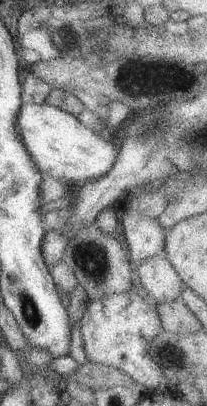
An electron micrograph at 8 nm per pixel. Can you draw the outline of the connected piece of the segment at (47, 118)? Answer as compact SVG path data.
M46 102L20 103L16 131L42 178L53 177L74 186L104 177L117 156L113 136L103 136L86 128L71 113Z

